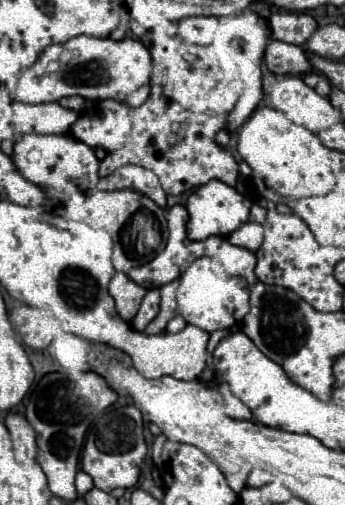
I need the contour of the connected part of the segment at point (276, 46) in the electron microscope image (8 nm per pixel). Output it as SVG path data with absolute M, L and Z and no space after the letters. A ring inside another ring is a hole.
M269 39L269 45L265 47L265 65L271 73L279 75L299 75L309 71L309 61L305 57L305 51L297 45L289 45L283 41Z

